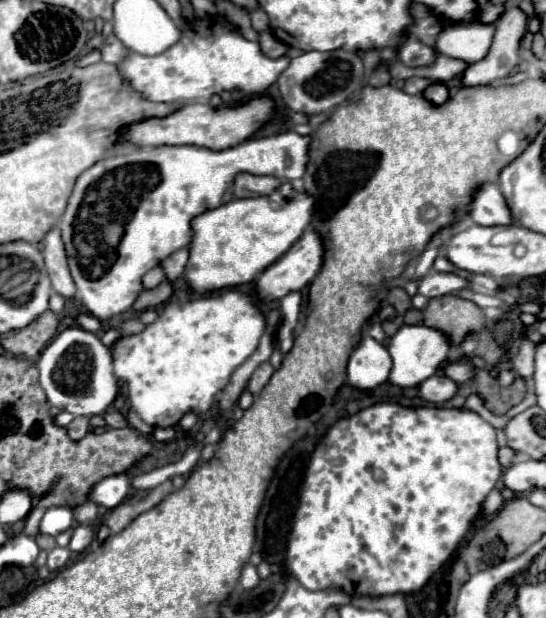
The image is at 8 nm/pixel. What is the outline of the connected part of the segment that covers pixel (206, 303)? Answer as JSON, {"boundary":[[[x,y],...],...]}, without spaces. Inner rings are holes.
{"boundary":[[[225,290],[217,296],[201,296],[189,302],[169,302],[163,306],[157,320],[143,332],[123,336],[111,346],[113,372],[119,382],[129,384],[129,406],[145,424],[153,428],[175,426],[187,412],[195,412],[199,418],[205,418],[217,394],[227,386],[233,370],[253,354],[263,332],[265,316],[253,296],[241,290]]]}

